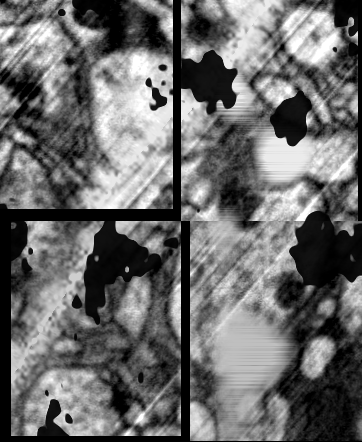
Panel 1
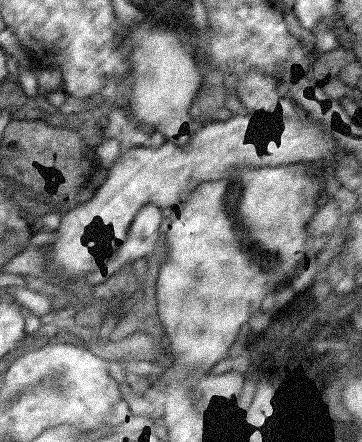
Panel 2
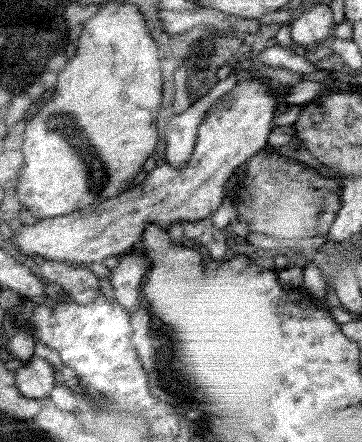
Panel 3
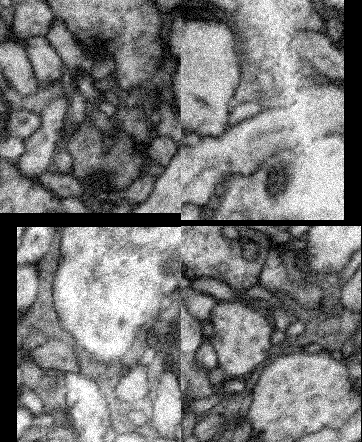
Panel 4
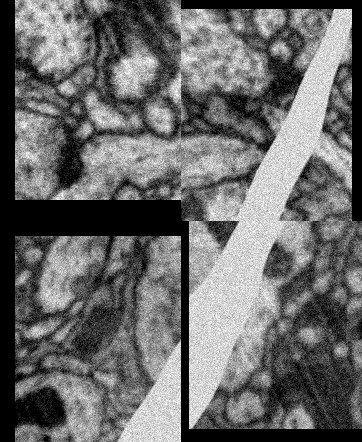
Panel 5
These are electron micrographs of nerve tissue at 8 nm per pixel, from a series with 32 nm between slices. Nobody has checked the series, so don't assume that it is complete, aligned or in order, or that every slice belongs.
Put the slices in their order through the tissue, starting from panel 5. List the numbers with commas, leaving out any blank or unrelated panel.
5, 3, 2, 4, 1

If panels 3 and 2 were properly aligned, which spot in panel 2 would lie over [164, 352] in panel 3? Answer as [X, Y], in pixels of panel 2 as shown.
[182, 20]

